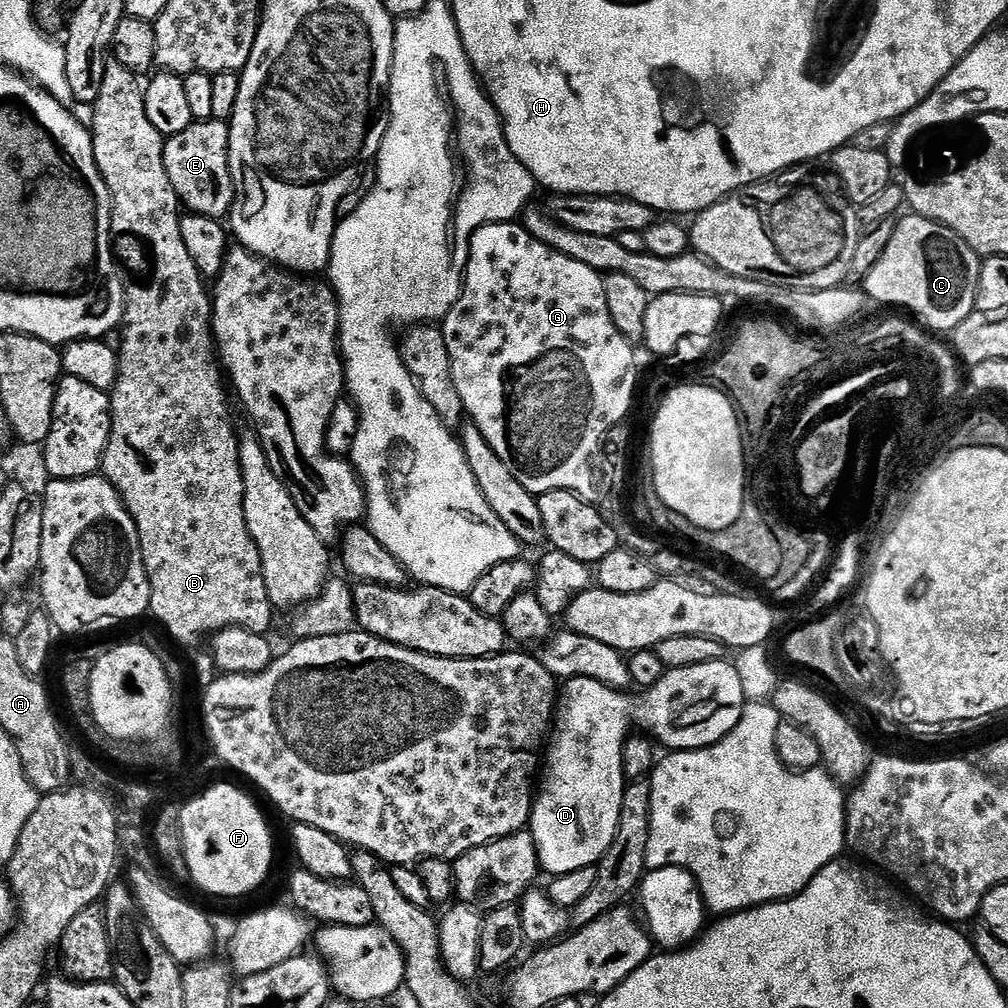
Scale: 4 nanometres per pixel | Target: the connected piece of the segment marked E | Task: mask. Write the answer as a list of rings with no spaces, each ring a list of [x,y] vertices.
[[[218,119],[197,120],[182,134],[174,134],[164,141],[166,174],[170,174],[172,189],[188,212],[197,212],[215,220],[227,217],[232,210],[234,185],[228,161],[230,146],[229,125]]]

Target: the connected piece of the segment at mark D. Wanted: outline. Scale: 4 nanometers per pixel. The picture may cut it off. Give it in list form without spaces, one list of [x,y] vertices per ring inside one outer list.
[[[574,678],[563,681],[558,692],[558,707],[554,713],[554,727],[550,732],[550,747],[542,760],[542,779],[538,784],[538,791],[535,793],[532,802],[532,819],[530,831],[536,843],[536,853],[540,859],[540,866],[549,877],[570,874],[570,870],[582,870],[599,864],[600,859],[606,854],[610,842],[614,842],[614,834],[618,830],[618,814],[622,810],[622,794],[626,787],[624,771],[622,770],[622,750],[628,741],[632,728],[632,715],[636,712],[636,704],[628,697],[627,691],[619,688],[611,688],[594,678]]]

